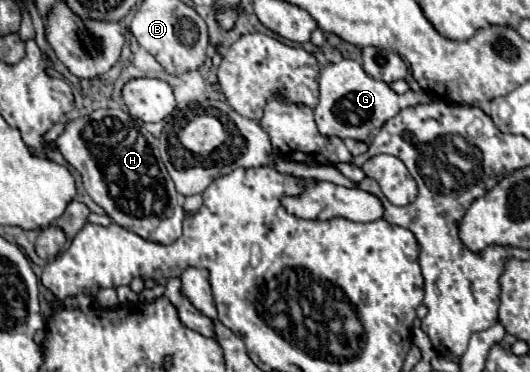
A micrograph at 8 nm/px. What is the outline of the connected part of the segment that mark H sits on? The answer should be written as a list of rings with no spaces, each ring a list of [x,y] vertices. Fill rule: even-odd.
[[[100,109],[82,119],[68,121],[66,131],[56,139],[56,147],[60,149],[62,157],[82,175],[84,189],[88,191],[92,201],[98,203],[114,223],[134,231],[142,239],[148,239],[160,245],[170,245],[182,235],[184,209],[178,203],[178,193],[174,189],[170,175],[166,173],[166,169],[162,173],[164,165],[158,153],[158,139],[152,137],[146,131],[146,127],[140,121],[132,119],[126,111]]]

